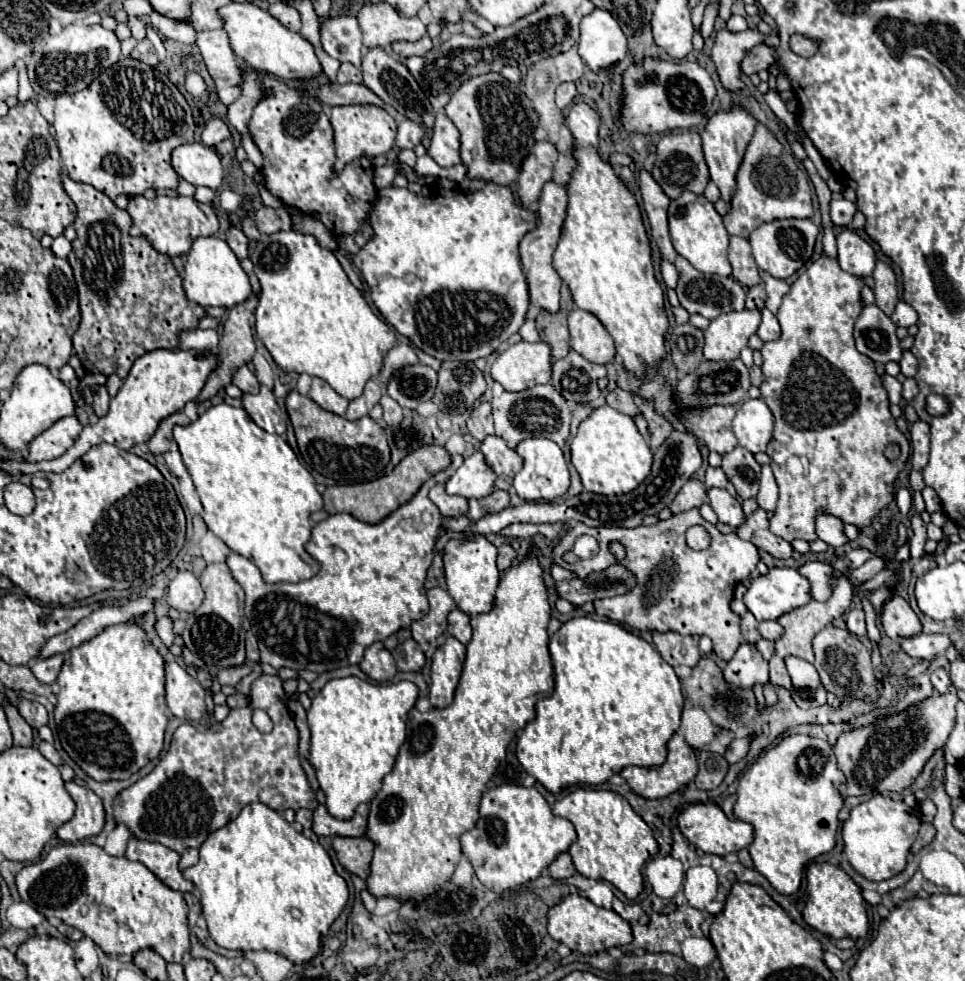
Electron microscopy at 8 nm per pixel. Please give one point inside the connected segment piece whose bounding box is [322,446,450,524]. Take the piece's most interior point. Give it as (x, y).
(370, 502)

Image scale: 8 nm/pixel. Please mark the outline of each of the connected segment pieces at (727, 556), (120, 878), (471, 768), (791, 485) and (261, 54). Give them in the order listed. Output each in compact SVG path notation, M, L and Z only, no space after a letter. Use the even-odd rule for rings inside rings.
M692 508L682 514L674 514L668 520L660 520L654 526L638 526L632 530L624 528L590 528L582 522L576 522L560 544L554 548L552 558L558 566L568 568L578 574L578 578L586 578L592 572L604 570L616 562L614 554L610 552L610 544L620 542L626 548L626 558L622 564L632 570L638 578L638 584L632 592L596 600L596 614L614 622L628 624L640 632L678 632L690 636L708 636L714 642L714 652L722 660L730 660L738 646L744 642L740 634L740 616L730 610L730 602L734 598L734 588L738 582L746 580L752 570L756 568L760 556L758 548L752 542L738 538L736 534L722 534L710 522L706 522L698 508ZM694 524L700 524L710 534L710 546L706 550L692 550L686 544L686 530ZM582 534L590 534L598 540L600 552L588 560L576 560L568 564L564 554L572 550L574 540Z
M92 842L54 846L40 862L28 864L16 874L16 886L26 904L48 918L56 916L64 924L78 928L84 936L92 938L106 954L136 954L144 948L152 948L166 962L182 962L184 954L188 954L190 950L190 930L186 920L188 906L182 894L160 882L144 864L110 856Z
M530 546L528 548L528 554L524 556L522 562L518 564L512 564L504 576L500 578L500 586L496 590L496 602L494 602L494 610L488 612L488 614L478 614L478 616L472 616L470 618L470 624L472 624L472 640L468 642L466 646L466 662L464 662L464 670L462 670L462 678L460 678L460 684L456 688L456 694L454 694L454 702L446 708L430 708L428 712L418 712L416 708L412 708L408 712L408 720L406 720L406 728L408 728L408 734L406 734L406 742L402 744L400 748L400 754L396 758L396 764L394 764L394 770L384 778L382 782L382 790L376 794L376 798L370 802L370 816L368 816L368 832L366 832L366 838L370 838L372 842L376 842L376 848L374 848L374 858L372 858L372 864L370 864L370 876L368 876L368 890L370 894L374 894L376 898L382 898L382 896L400 896L404 900L420 900L432 892L436 892L442 884L446 884L450 880L450 876L454 874L460 858L462 858L462 848L460 848L460 836L470 830L476 820L478 820L478 806L480 806L480 798L482 798L482 792L486 788L486 782L490 780L490 776L496 772L500 760L504 760L506 756L506 746L510 744L510 740L516 736L516 732L526 726L526 722L532 722L532 718L536 718L536 702L540 698L548 698L552 696L552 690L554 690L554 678L552 678L552 658L548 654L548 622L550 622L550 602L548 602L548 590L546 590L546 584L542 580L542 568L540 568L540 562L538 562L538 556L534 554L534 548Z
M822 256L820 260L816 260L808 270L804 270L798 280L792 284L790 292L784 296L782 300L782 306L778 310L778 322L782 326L782 336L780 340L776 342L766 342L764 348L762 348L762 356L764 356L764 364L762 364L762 374L764 374L764 380L762 380L762 386L760 386L760 392L762 392L762 400L768 404L768 408L772 410L774 414L774 434L772 434L772 440L768 444L768 450L766 454L770 456L770 468L774 472L774 478L776 478L776 484L780 488L780 498L778 498L778 508L770 520L770 530L772 534L792 542L794 538L802 538L806 542L812 542L816 540L816 530L814 530L814 518L816 518L816 512L818 510L826 510L830 514L836 514L842 522L846 524L854 524L854 526L868 526L872 522L872 518L890 504L892 500L892 484L898 476L898 472L904 468L904 462L908 458L908 452L910 452L910 442L906 440L906 436L896 428L896 422L888 410L888 394L882 386L882 380L880 376L876 374L874 370L874 362L860 354L854 346L854 338L852 338L852 326L862 310L862 300L860 300L860 288L864 286L864 282L852 274L846 274L836 260L830 260L826 256ZM888 444L898 444L900 446L900 456L896 460L888 460L884 456L884 450Z
M230 2L218 8L218 16L224 22L224 30L230 38L232 52L242 58L250 68L266 72L280 80L306 80L322 72L322 66L314 54L314 48L298 32L284 28L274 16L258 8L252 2Z

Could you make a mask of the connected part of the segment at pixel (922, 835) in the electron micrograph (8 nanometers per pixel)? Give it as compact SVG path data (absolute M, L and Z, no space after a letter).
M922 824L922 826L920 826L920 832L918 832L918 838L916 838L914 846L912 846L912 854L916 854L916 852L920 852L922 848L926 848L926 846L934 840L934 834L936 834L936 830L934 830L932 824Z

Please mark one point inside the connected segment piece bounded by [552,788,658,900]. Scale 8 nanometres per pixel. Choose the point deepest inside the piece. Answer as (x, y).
(613, 843)

